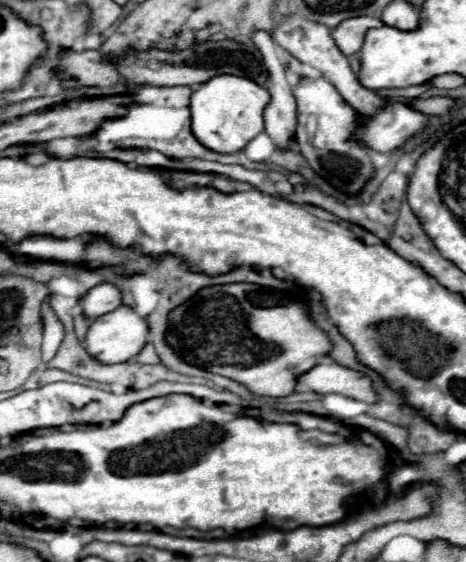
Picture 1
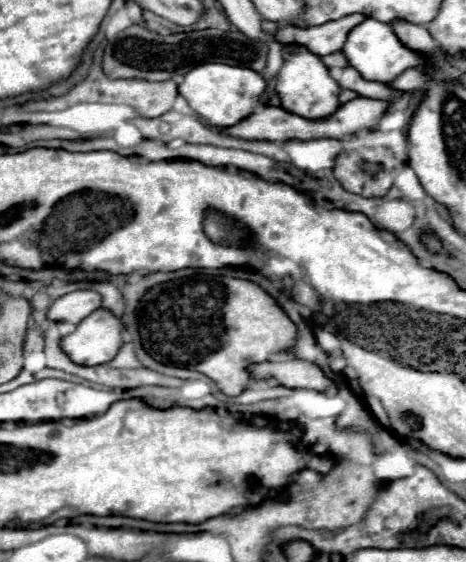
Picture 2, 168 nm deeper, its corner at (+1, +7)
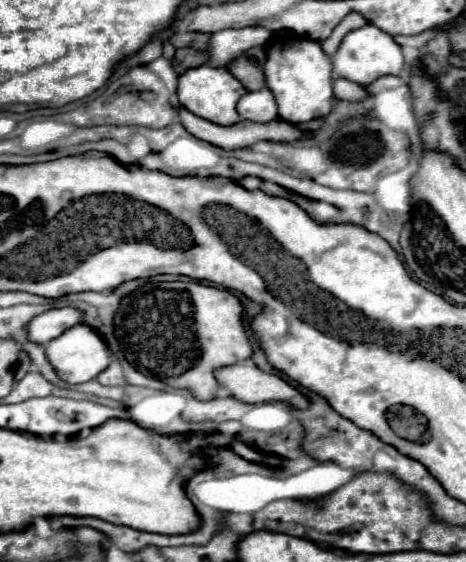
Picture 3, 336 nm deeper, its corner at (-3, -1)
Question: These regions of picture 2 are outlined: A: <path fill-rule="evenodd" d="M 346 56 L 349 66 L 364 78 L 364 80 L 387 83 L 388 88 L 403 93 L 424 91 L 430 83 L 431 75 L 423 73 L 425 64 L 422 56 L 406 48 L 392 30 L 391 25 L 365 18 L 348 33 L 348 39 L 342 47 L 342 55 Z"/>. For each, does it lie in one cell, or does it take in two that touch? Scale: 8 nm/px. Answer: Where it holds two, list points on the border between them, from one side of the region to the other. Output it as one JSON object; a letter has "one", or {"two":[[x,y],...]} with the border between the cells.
{"A":{"two":[[422,69],[410,67],[387,83]]}}

